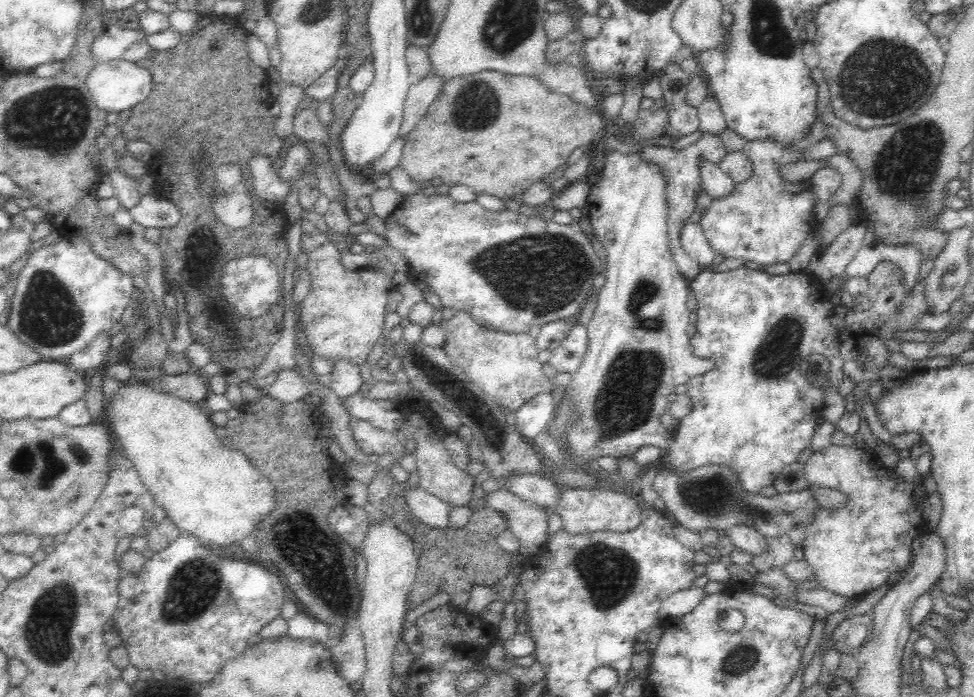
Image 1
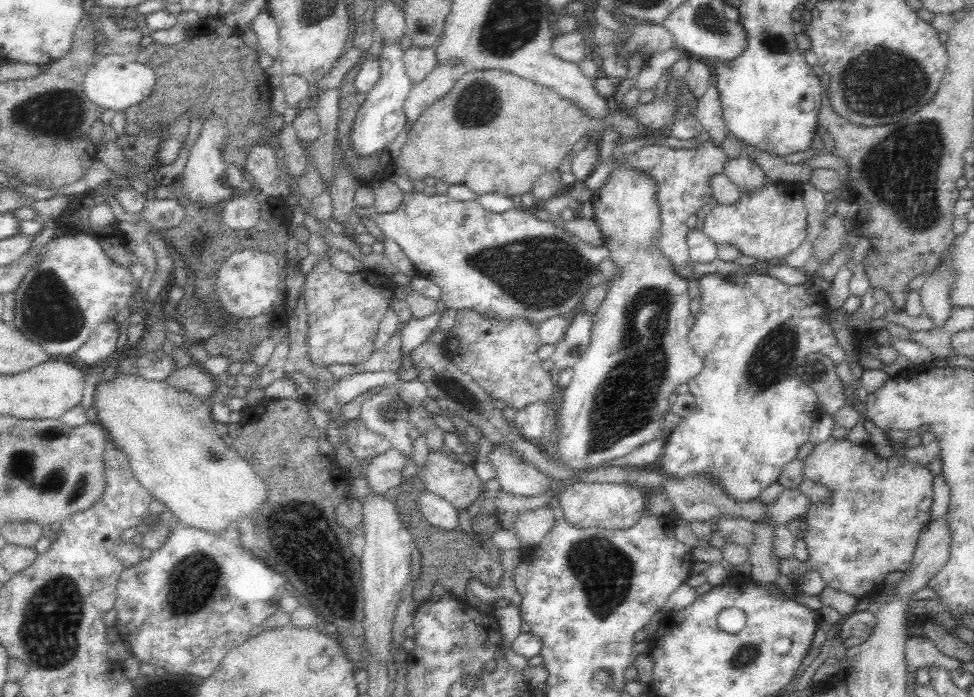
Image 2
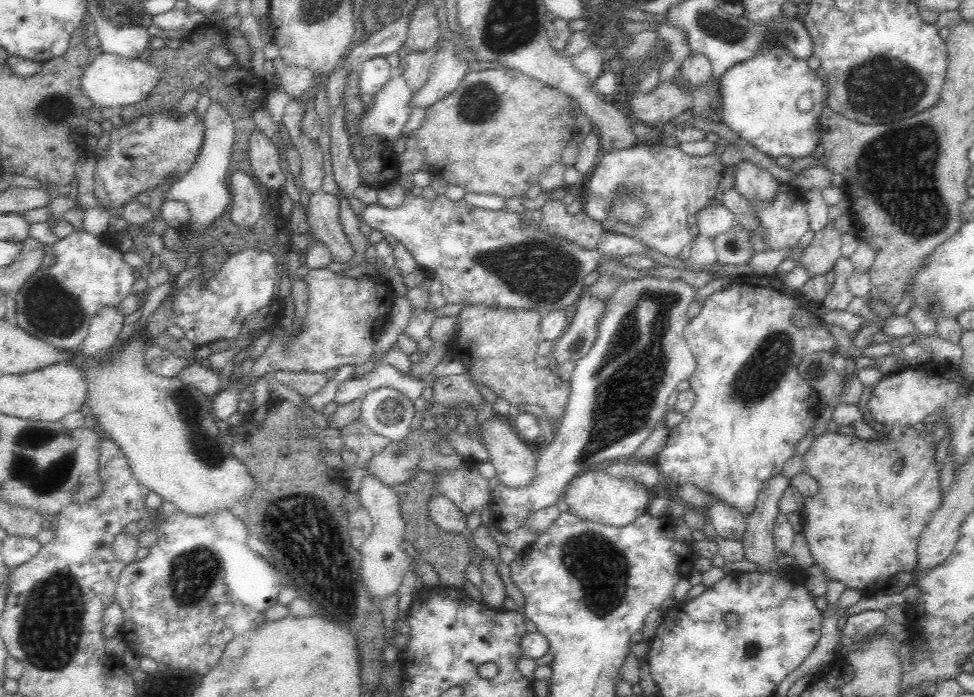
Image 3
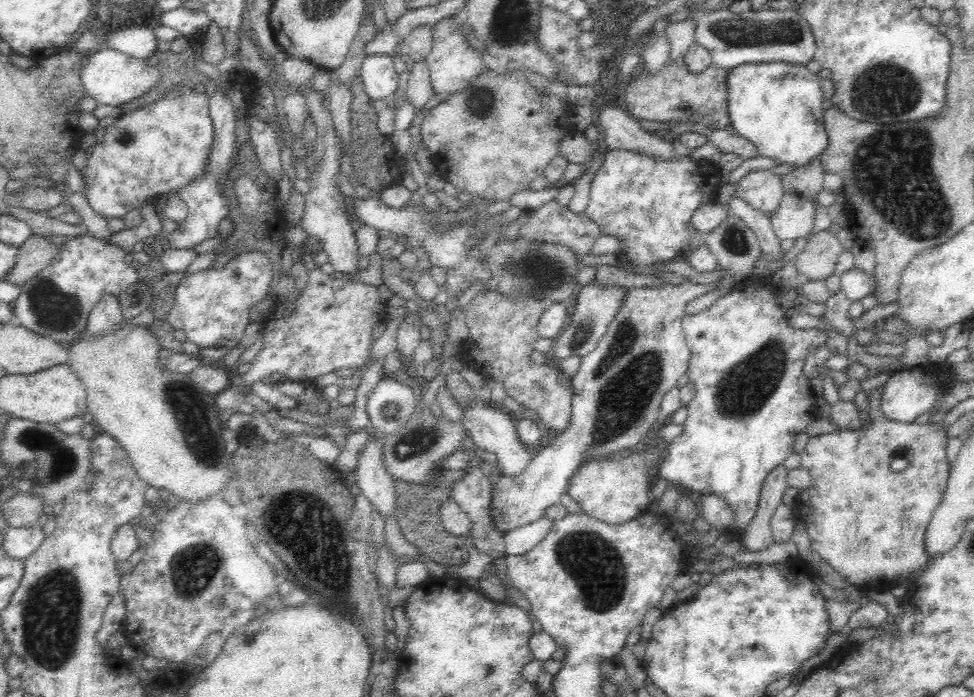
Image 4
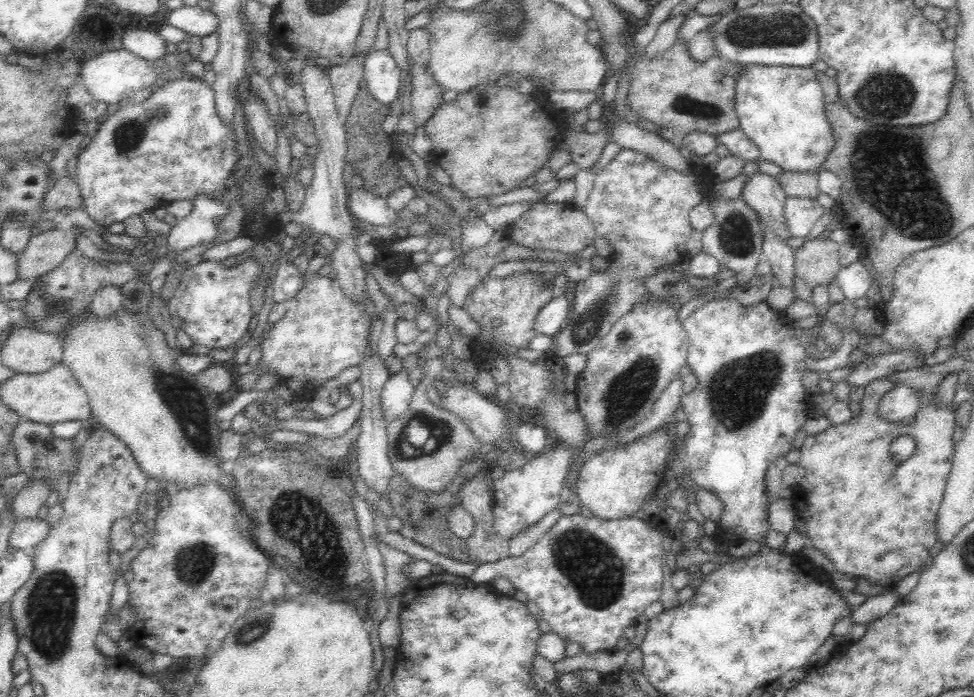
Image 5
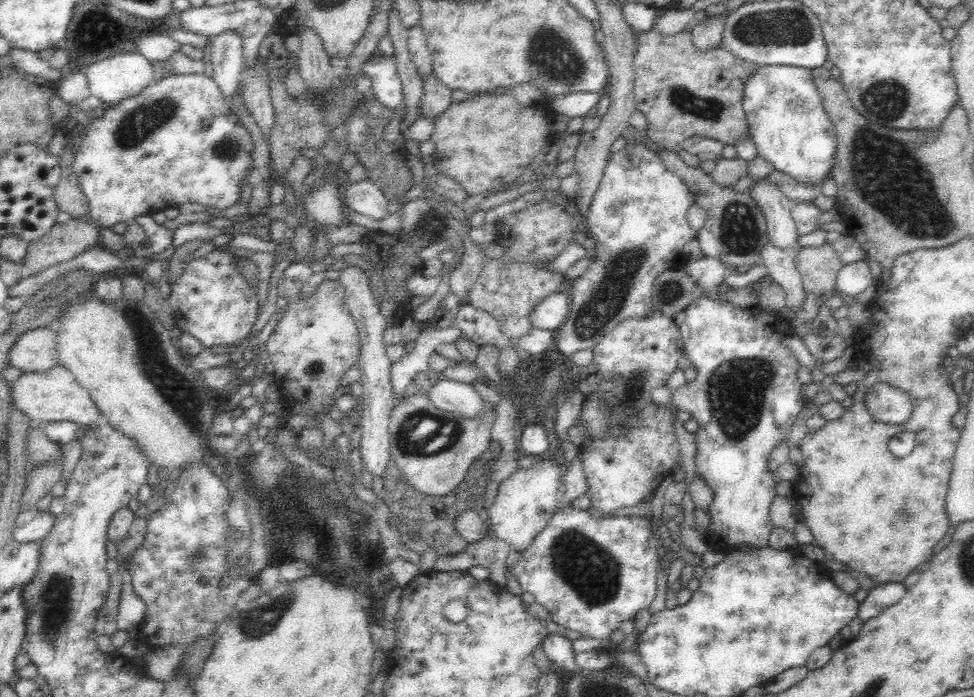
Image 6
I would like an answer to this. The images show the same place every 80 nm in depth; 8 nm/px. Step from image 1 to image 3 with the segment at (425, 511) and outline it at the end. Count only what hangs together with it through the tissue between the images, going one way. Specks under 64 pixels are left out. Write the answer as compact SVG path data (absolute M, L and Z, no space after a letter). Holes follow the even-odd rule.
M434 494L427 503L429 520L434 521L442 530L448 532L466 532L466 515L464 515L454 502L439 494Z

